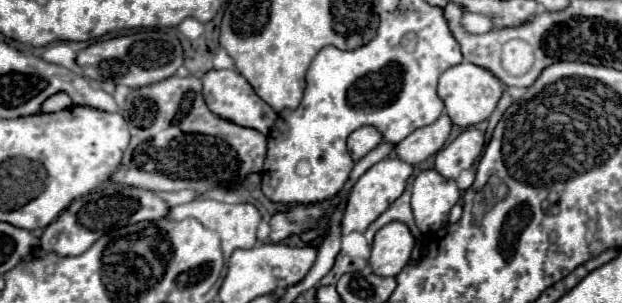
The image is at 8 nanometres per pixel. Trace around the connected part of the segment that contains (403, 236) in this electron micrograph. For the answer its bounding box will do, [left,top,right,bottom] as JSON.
[369,224,415,276]

